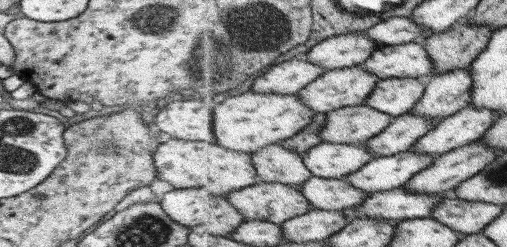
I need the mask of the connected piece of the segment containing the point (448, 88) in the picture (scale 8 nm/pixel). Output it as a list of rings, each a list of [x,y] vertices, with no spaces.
[[[471,67],[436,73],[430,76],[421,101],[410,113],[441,119],[452,116],[471,104],[473,86]]]

